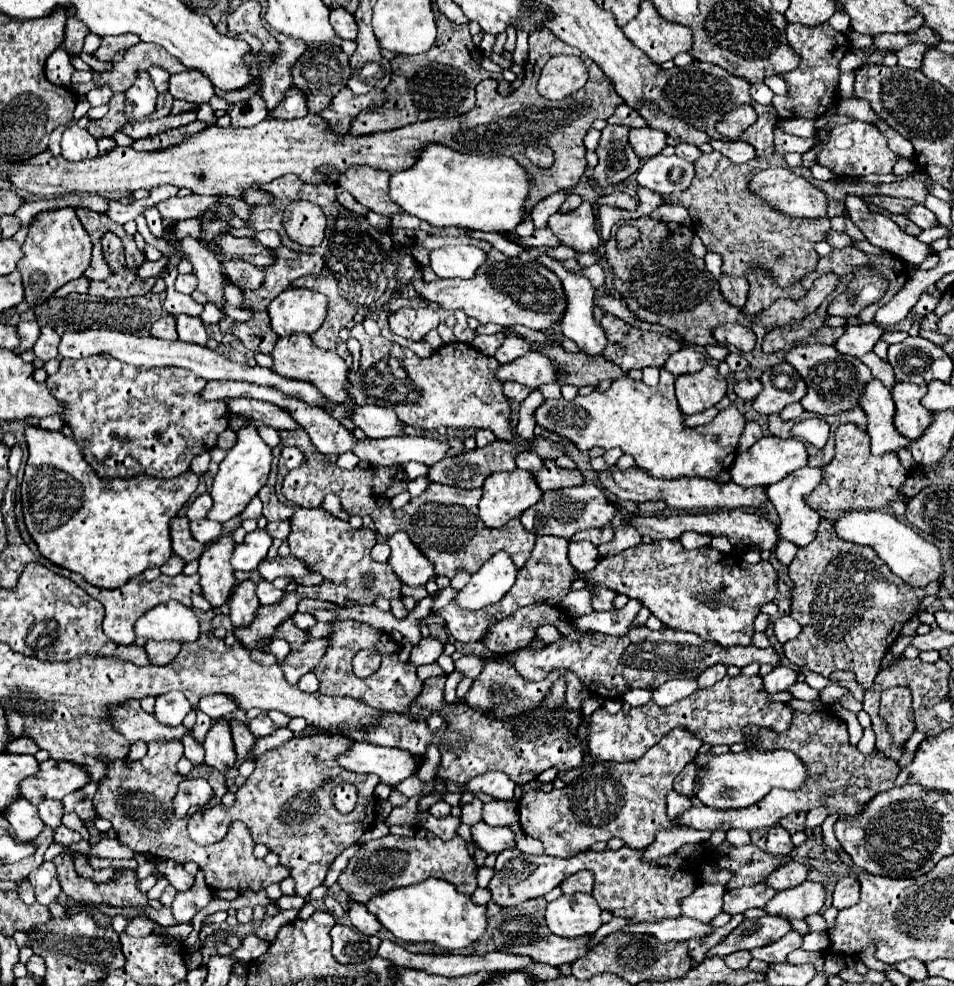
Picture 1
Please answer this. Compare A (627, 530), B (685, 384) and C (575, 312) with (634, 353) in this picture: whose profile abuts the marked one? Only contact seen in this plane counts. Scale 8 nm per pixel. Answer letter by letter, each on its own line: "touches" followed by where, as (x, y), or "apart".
A: apart
B: apart
C: touches (605, 336)

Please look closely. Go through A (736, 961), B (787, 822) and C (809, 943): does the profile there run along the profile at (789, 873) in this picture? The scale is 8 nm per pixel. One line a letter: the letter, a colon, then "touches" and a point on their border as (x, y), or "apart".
A: apart
B: apart
C: apart

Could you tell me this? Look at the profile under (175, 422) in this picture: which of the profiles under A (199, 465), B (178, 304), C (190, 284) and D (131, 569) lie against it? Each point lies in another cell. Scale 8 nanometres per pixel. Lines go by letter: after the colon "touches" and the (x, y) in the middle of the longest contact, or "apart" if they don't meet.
A: touches (195, 457)
B: apart
C: apart
D: touches (126, 478)

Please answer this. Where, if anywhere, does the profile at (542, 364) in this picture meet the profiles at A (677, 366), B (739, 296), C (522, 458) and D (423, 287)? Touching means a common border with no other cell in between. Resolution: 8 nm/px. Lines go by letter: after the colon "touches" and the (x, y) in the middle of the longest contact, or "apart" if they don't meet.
A: apart
B: apart
C: apart
D: apart

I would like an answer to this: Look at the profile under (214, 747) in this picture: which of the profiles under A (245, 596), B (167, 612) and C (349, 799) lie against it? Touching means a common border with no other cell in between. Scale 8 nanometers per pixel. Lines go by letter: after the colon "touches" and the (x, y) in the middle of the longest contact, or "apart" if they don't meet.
A: apart
B: apart
C: apart

